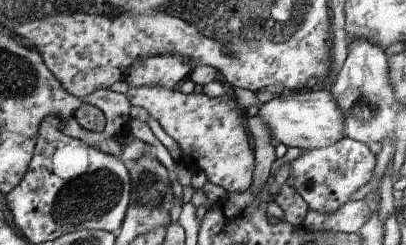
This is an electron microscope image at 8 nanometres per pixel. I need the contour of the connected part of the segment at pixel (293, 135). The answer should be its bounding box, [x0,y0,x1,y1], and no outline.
[257,89,346,151]

